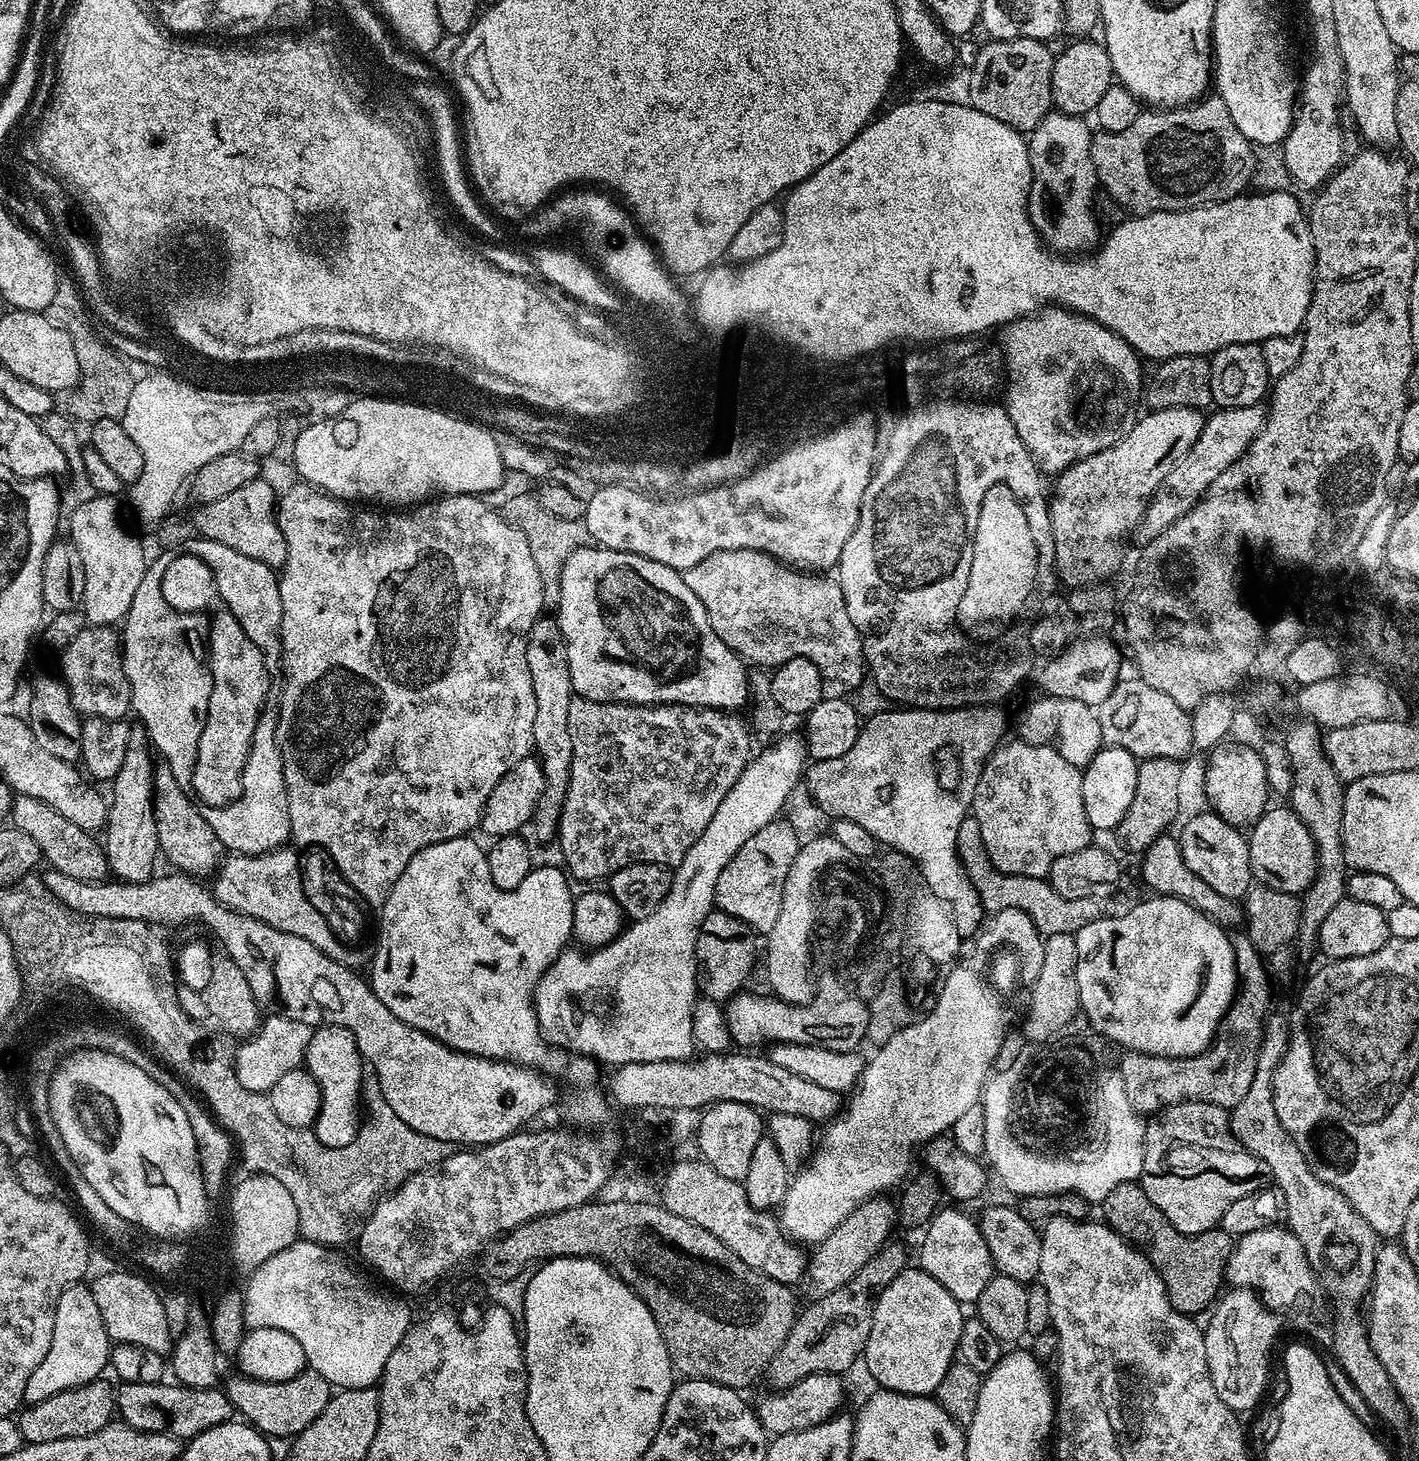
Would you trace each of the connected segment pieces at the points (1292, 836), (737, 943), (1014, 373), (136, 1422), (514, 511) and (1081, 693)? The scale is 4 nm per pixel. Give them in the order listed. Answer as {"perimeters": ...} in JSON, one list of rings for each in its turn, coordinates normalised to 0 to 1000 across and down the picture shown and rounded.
{"perimeters":[[[[894,552],[879,573],[882,599],[887,604],[904,611],[921,611],[927,600],[927,580],[926,574],[923,574],[923,568],[920,568],[910,552]]],[[[502,623],[498,626],[490,643],[492,679],[495,684],[512,686],[521,682],[533,660],[533,643],[529,635],[514,626]]],[[[749,209],[734,210],[707,222],[705,227],[708,228],[705,230],[703,238],[706,242],[707,254],[710,254],[710,264],[708,266],[706,277],[734,324],[751,323],[763,313],[784,307],[801,291],[801,276],[803,274],[804,276],[807,257],[803,253],[805,244],[796,237],[796,234],[794,234],[794,231],[778,222]]],[[[126,946],[88,947],[81,951],[82,966],[87,974],[101,980],[117,980],[123,986],[132,987],[154,975],[164,971],[165,964],[160,952],[151,950],[130,950]]],[[[376,336],[359,341],[354,346],[355,348],[353,347],[352,351],[355,356],[368,363],[374,371],[374,378],[379,387],[379,394],[382,398],[384,417],[388,419],[391,418],[394,415],[395,409],[395,387],[398,386],[401,378],[407,374],[412,374],[416,370],[414,361],[411,355],[397,355],[389,352],[382,346],[380,337]]],[[[767,435],[753,441],[752,445],[741,450],[733,460],[732,473],[737,476],[757,478],[774,483],[777,479],[782,478],[782,472],[791,463],[790,445],[780,435]]]]}

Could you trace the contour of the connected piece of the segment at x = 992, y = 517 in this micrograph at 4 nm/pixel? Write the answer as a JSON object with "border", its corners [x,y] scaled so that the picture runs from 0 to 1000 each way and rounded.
{"border":[[[699,337],[696,339],[696,345],[702,345],[693,356],[691,356],[691,367],[688,370],[688,383],[681,387],[680,399],[678,409],[672,417],[672,424],[677,431],[688,439],[695,439],[702,436],[717,418],[722,413],[728,402],[731,400],[731,385],[727,383],[727,370],[724,370],[724,364],[722,364],[722,354],[719,353],[717,344],[713,342],[710,337]]]}

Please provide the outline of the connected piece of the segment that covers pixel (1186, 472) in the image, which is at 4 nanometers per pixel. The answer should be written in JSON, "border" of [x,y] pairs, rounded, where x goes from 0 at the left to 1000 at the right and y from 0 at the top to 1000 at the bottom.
{"border":[[[888,277],[884,278],[875,278],[875,279],[861,279],[855,281],[855,285],[852,284],[848,288],[847,297],[844,297],[844,303],[839,305],[839,308],[825,322],[825,328],[823,332],[817,337],[812,350],[807,356],[806,361],[803,362],[803,367],[813,367],[827,356],[832,350],[837,348],[840,342],[843,342],[843,337],[846,337],[848,332],[854,329],[855,326],[861,324],[861,322],[866,320],[870,316],[875,313],[875,311],[884,303],[884,300],[889,294],[892,287],[892,282]]]}

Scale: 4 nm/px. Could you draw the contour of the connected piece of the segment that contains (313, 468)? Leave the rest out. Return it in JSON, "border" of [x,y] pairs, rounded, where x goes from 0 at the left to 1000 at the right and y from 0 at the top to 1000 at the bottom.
{"border":[[[251,272],[251,274],[243,276],[239,280],[237,284],[233,286],[223,287],[223,290],[215,290],[210,298],[207,306],[206,318],[209,326],[215,331],[221,331],[227,337],[230,337],[233,339],[238,339],[241,342],[246,344],[262,344],[266,342],[268,346],[292,346],[308,338],[315,338],[317,339],[331,339],[333,338],[349,337],[355,329],[357,321],[355,314],[352,310],[352,305],[350,299],[347,299],[343,292],[333,289],[332,287],[326,286],[323,287],[321,285],[310,285],[310,279],[307,278],[295,278],[292,275],[285,275],[281,272]]]}

